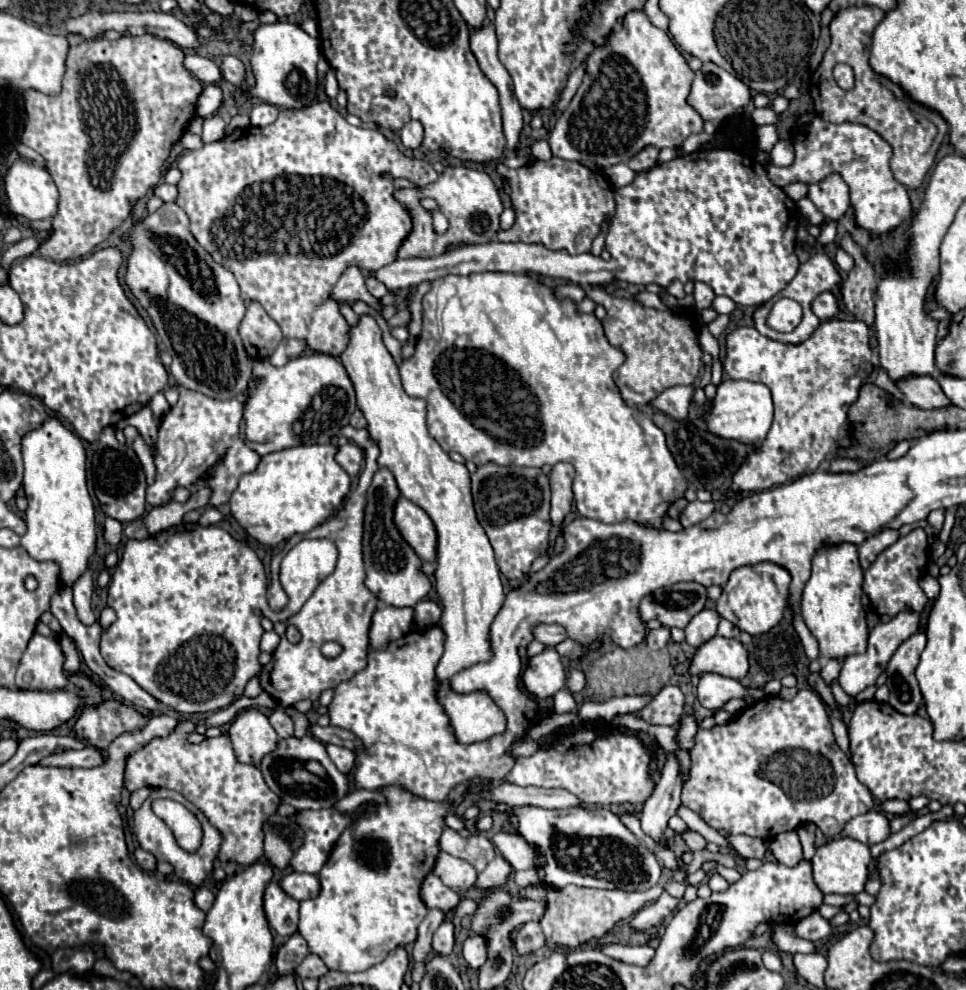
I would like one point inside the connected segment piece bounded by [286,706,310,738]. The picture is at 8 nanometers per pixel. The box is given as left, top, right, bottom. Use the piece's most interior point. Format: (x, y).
(301, 723)

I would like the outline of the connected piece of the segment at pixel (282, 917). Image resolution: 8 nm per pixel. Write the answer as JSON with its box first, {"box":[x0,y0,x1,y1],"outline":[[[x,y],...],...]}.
{"box":[264,882,300,936],"outline":[[[270,882],[266,892],[264,892],[264,912],[268,910],[268,922],[270,926],[280,934],[280,936],[292,936],[298,930],[298,908],[300,904],[296,900],[292,900],[278,882]]]}

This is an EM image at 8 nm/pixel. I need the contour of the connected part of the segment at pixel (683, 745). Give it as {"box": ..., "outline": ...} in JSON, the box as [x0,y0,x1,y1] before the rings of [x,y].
{"box":[676,714,698,752],"outline":[[[694,714],[682,716],[680,726],[676,730],[676,744],[678,744],[678,748],[690,752],[692,744],[694,744],[694,738],[696,738],[696,732],[698,732],[698,720],[696,720],[696,716]]]}

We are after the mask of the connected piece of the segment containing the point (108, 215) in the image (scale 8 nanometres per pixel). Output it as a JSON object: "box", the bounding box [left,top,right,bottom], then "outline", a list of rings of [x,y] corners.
{"box":[22,34,202,262],"outline":[[[144,34],[144,36],[122,36],[118,40],[82,40],[80,44],[70,46],[68,50],[68,60],[66,60],[66,72],[64,72],[64,80],[62,80],[62,90],[56,96],[44,96],[42,92],[36,90],[26,90],[24,94],[24,104],[26,104],[26,126],[22,132],[22,144],[34,148],[38,154],[44,156],[46,160],[46,170],[48,174],[54,178],[60,200],[58,200],[58,214],[54,216],[52,222],[52,230],[50,236],[40,244],[38,252],[44,258],[52,258],[56,262],[64,262],[64,260],[76,260],[84,254],[88,254],[94,246],[98,246],[100,242],[104,242],[132,212],[132,204],[142,198],[150,188],[154,188],[160,180],[160,164],[164,164],[164,160],[170,154],[172,144],[184,134],[190,118],[194,116],[196,110],[196,100],[202,92],[202,84],[184,68],[184,52],[172,44],[170,40],[152,36],[152,34]]]}

